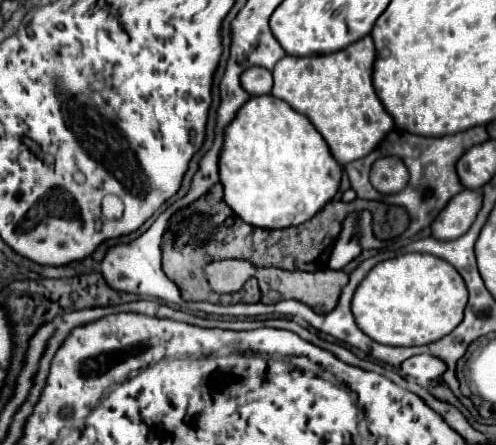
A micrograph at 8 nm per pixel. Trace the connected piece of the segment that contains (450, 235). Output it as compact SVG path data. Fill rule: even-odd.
M462 189L434 219L432 237L440 241L452 241L456 237L462 237L472 227L472 221L476 219L480 205L480 189Z

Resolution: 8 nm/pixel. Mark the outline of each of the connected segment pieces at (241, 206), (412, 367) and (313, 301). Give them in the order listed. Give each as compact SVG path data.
M274 95L250 97L226 127L220 155L224 201L254 227L282 229L312 219L338 193L340 179L342 167L310 119Z
M416 355L416 357L410 357L400 367L400 371L406 377L418 379L418 381L434 381L434 379L440 379L442 373L444 373L444 369L446 369L444 361L440 361L438 357L432 357L432 355Z
M270 269L270 271L276 271L274 303L282 301L282 295L288 295L286 289L290 287L290 295L304 297L300 301L310 305L316 313L330 313L338 305L342 287L348 283L348 275L344 271L332 271L332 269L316 273L292 271L290 275L288 271L282 269Z

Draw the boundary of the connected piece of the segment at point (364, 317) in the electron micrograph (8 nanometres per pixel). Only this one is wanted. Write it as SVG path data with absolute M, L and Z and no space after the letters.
M404 253L378 263L358 285L352 313L358 327L376 343L410 347L428 345L452 333L468 303L466 283L460 273L444 259L428 253Z

